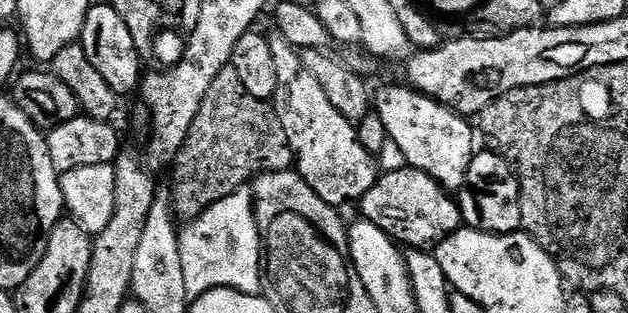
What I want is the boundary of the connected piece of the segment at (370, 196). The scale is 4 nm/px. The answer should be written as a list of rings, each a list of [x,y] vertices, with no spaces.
[[[405,167],[377,176],[374,187],[360,198],[358,208],[364,212],[363,220],[381,229],[393,242],[408,249],[428,251],[461,228],[460,206],[447,196],[451,197],[428,173]]]

